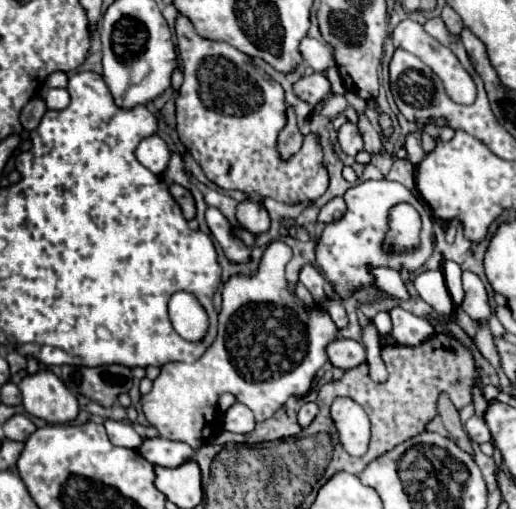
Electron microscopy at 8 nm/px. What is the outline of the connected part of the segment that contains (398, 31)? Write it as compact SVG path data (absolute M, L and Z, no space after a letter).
M411 19L401 21L395 27L395 31L393 31L393 45L395 47L401 47L401 49L405 49L405 51L409 51L413 55L417 55L425 65L429 65L439 75L439 79L443 81L443 85L447 87L447 95L449 95L451 101L463 103L463 105L471 105L475 101L477 91L475 91L475 83L471 81L469 73L461 67L461 63L457 61L457 57L447 47L443 47L437 39L433 39L431 35L427 35L425 29L419 23L415 23Z

